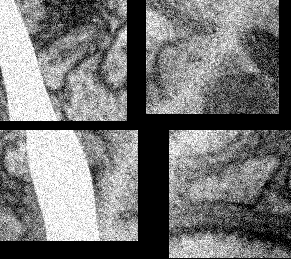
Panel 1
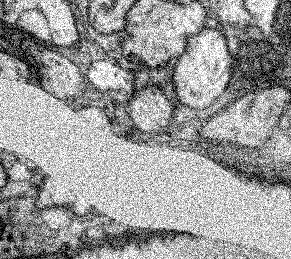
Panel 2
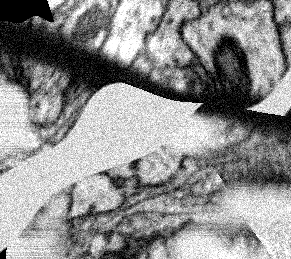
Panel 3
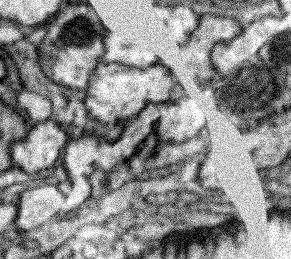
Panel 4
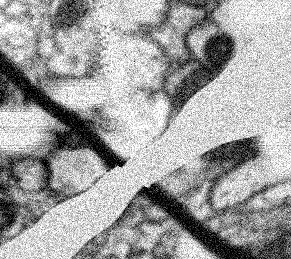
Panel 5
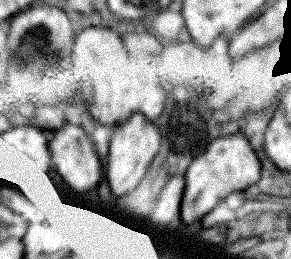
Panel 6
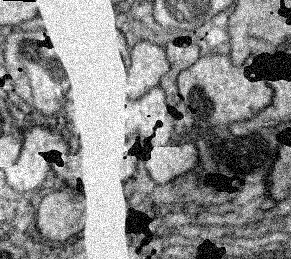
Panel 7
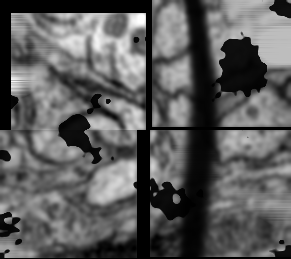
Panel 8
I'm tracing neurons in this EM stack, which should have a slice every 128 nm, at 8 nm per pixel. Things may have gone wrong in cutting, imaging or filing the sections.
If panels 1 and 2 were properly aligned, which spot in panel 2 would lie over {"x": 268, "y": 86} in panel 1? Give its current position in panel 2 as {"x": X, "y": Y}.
{"x": 285, "y": 51}

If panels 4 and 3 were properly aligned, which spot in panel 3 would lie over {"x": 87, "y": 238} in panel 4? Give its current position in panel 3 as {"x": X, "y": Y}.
{"x": 114, "y": 242}

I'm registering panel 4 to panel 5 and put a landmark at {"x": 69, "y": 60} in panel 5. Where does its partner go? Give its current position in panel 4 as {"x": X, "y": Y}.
{"x": 71, "y": 79}

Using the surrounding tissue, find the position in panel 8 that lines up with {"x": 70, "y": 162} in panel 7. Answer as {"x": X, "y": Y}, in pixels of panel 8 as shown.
{"x": 125, "y": 130}

